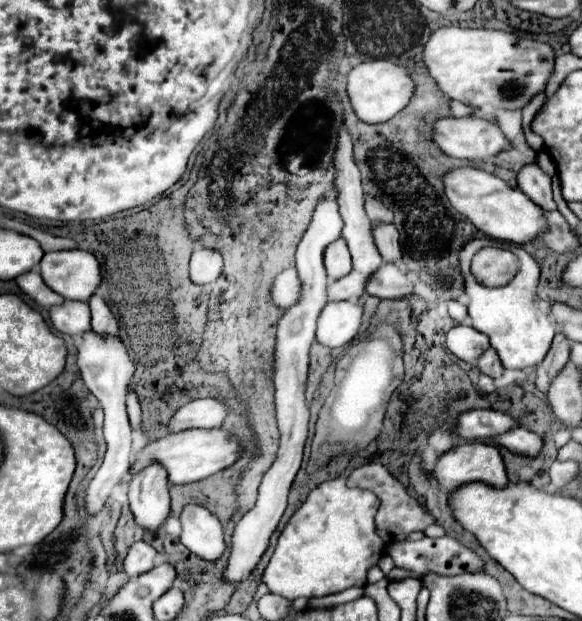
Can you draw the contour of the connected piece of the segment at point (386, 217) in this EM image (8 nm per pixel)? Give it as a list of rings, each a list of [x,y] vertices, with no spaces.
[[[367,196],[365,200],[365,210],[367,210],[367,216],[371,220],[371,230],[379,224],[389,224],[393,222],[393,212],[389,212],[381,200],[373,198],[373,196]]]

